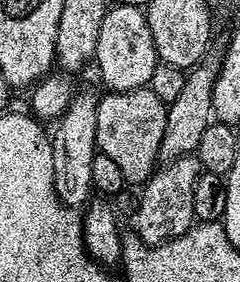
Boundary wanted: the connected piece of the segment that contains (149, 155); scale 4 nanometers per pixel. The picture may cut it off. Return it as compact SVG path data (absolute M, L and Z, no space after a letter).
M148 86L132 91L113 91L100 98L95 145L101 154L110 157L120 167L124 184L142 185L155 174L160 162L159 150L166 116L167 104Z

